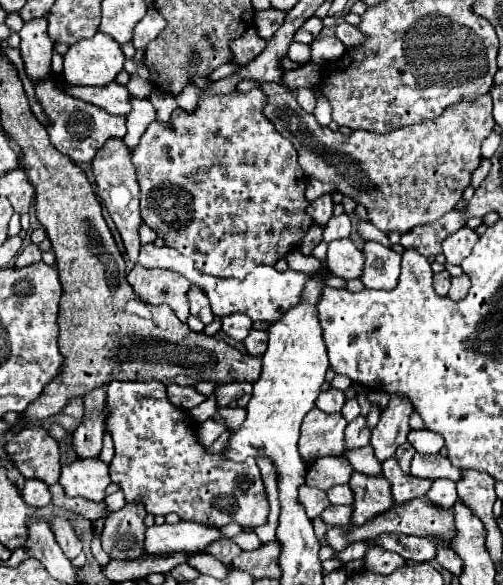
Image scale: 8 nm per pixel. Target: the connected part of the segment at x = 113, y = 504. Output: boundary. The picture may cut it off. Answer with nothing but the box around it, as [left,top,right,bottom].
[106,491,126,515]

